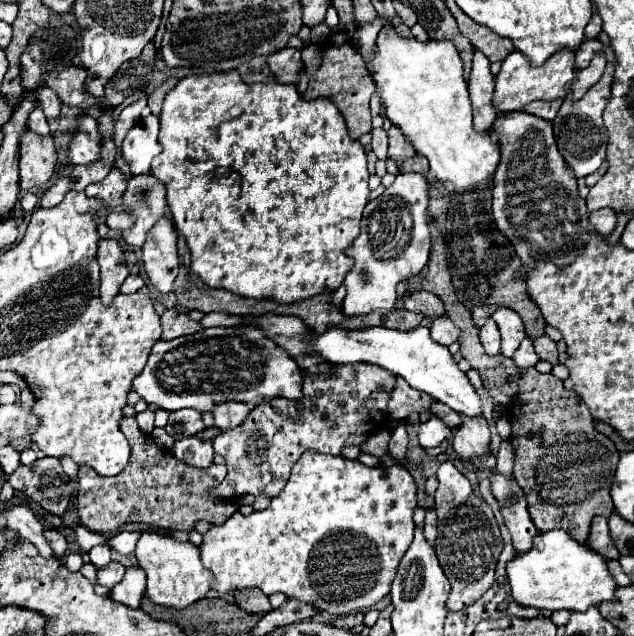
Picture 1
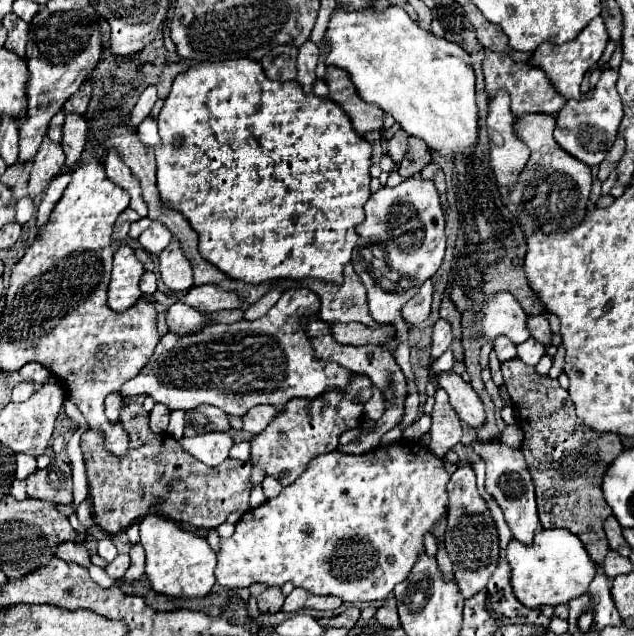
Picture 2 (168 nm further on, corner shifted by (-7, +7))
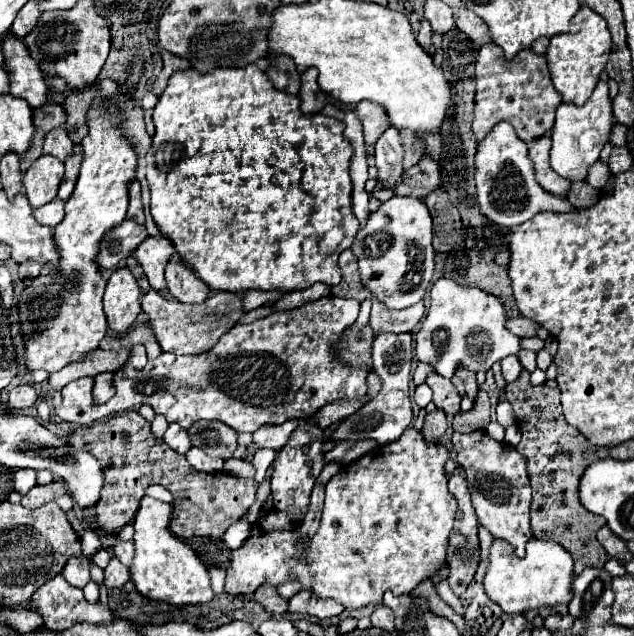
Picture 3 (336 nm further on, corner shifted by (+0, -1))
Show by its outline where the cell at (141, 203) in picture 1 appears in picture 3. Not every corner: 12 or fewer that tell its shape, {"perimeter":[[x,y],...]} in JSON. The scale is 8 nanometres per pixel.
{"perimeter":[[148,237],[136,259],[154,291],[166,289],[164,269],[174,255],[168,237]]}

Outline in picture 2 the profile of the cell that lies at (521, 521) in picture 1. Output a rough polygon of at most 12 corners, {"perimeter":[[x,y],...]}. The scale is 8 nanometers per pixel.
{"perimeter":[[475,443],[485,487],[513,537],[539,529],[533,481],[521,449]]}

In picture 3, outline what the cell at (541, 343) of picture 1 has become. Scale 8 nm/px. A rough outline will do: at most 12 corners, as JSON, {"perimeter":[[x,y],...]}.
{"perimeter":[[528,317],[506,321],[506,329],[518,337],[534,337],[538,323]]}

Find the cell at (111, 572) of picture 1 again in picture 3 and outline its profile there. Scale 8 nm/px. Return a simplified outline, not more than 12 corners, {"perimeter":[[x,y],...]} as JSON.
{"perimeter":[[116,557],[104,569],[108,589],[130,581],[128,569]]}

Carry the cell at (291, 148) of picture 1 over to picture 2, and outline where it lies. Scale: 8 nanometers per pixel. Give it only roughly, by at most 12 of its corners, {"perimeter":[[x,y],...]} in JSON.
{"perimeter":[[259,61],[175,77],[161,199],[245,283],[343,283],[371,143]]}

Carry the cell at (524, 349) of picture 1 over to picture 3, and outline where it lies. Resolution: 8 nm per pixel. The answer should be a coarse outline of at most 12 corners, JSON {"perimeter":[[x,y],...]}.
{"perimeter":[[518,351],[518,359],[526,371],[536,369],[536,353]]}

